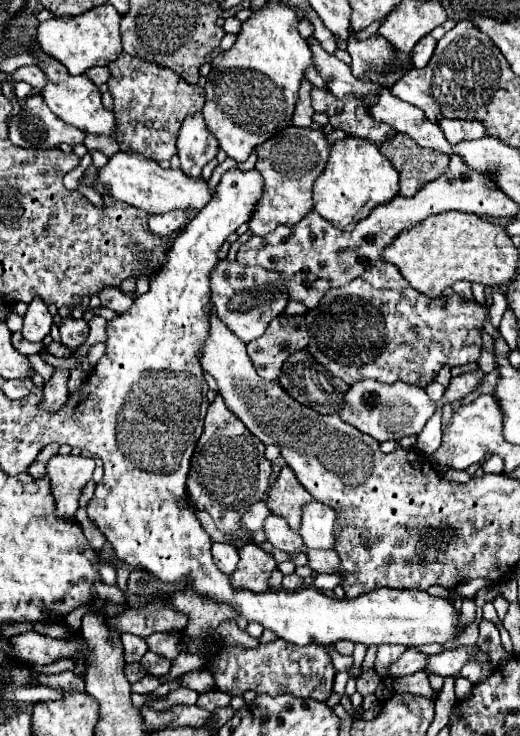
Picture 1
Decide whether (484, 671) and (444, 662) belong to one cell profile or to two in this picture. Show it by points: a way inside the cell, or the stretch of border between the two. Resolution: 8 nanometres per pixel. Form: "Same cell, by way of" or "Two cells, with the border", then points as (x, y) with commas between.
Two cells, with the border (460, 673), (460, 670), (464, 667), (464, 664), (469, 663), (471, 659), (476, 659), (477, 663), (490, 662)

